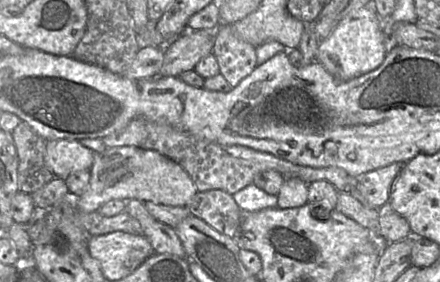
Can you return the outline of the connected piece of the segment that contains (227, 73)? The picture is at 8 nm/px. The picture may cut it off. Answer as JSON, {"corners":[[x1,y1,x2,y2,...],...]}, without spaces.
{"corners":[[220,24,215,29,215,39,212,54,219,65,219,74,222,75,231,88,237,86,242,79,248,76,257,66,256,48,240,39,234,32,232,25]]}

